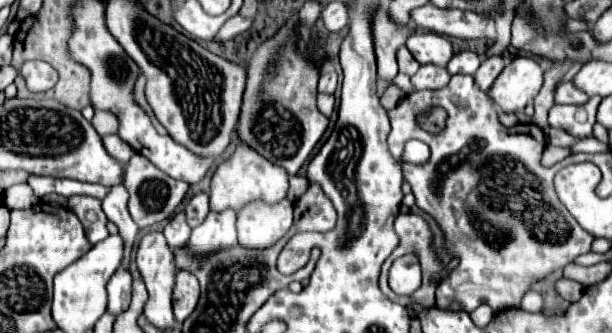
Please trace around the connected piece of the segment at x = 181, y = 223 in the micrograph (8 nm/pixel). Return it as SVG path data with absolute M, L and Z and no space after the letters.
M185 211L173 215L171 221L165 225L163 233L165 233L167 243L169 243L171 249L185 245L185 243L189 241L189 235L191 235L191 227L189 227L187 221L185 221Z

